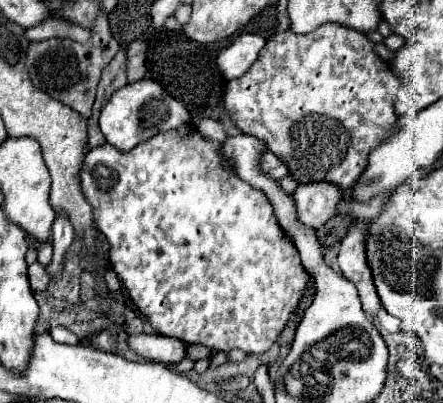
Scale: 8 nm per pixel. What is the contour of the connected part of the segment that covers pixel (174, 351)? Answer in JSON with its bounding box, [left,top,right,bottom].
[128,335,186,365]

